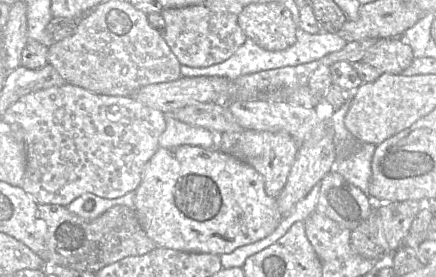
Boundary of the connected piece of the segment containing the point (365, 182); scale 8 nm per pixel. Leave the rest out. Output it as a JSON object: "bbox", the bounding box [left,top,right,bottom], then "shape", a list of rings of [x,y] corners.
{"bbox":[334,143,376,195],"shape":[[[361,143],[360,148],[344,160],[339,160],[334,169],[350,184],[368,195],[371,180],[371,161],[376,145]]]}

